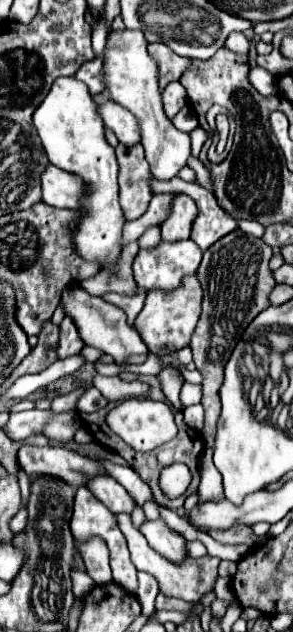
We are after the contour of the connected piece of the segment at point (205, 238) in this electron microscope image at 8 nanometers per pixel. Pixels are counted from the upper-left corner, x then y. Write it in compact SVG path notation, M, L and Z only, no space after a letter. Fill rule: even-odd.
M172 179L166 183L160 181L160 191L180 191L180 193L186 193L188 197L192 197L196 201L202 217L198 217L196 223L192 225L190 239L202 251L206 251L212 243L222 239L224 235L238 229L238 223L232 217L228 217L228 213L216 203L216 197L212 195L212 191L204 189L198 183L186 183L182 179ZM178 181L180 181L180 185L178 185Z

